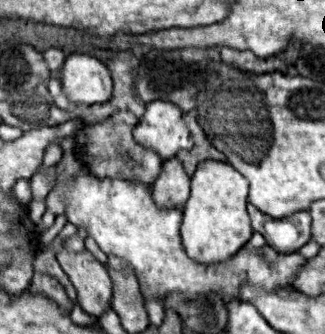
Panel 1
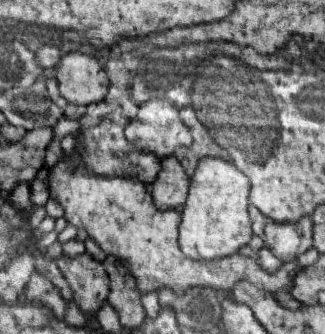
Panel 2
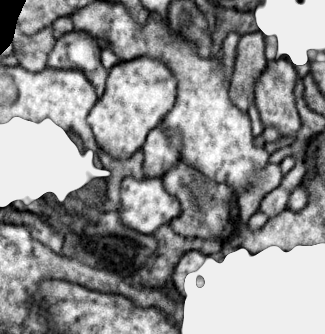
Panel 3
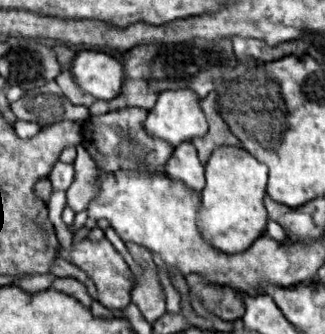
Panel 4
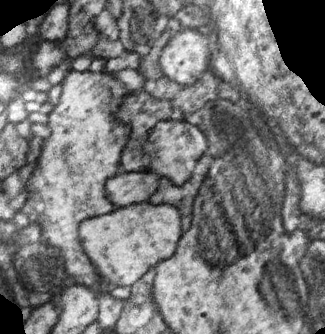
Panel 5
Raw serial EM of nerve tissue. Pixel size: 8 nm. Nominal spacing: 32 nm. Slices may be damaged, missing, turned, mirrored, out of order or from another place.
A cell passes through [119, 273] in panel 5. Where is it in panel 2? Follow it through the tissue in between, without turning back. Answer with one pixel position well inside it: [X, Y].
[215, 224]

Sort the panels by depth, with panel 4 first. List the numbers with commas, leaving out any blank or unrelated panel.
4, 3, 1, 2, 5

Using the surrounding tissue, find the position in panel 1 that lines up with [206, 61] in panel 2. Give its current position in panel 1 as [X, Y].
[204, 64]

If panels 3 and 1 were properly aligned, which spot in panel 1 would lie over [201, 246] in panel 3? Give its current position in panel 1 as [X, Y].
[100, 110]

